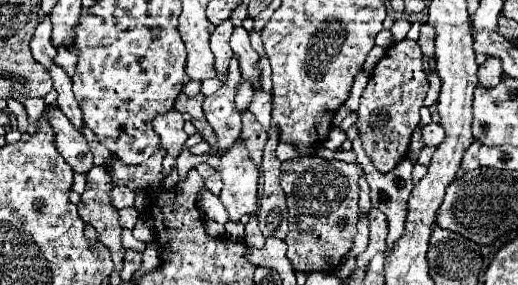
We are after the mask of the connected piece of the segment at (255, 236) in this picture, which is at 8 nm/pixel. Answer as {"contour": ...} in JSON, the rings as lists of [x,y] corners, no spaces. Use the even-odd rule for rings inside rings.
{"contour":[[[253,214],[253,216],[249,218],[249,222],[245,224],[245,236],[243,236],[243,240],[245,240],[245,244],[249,244],[249,246],[263,246],[263,244],[265,244],[265,238],[263,238],[263,234],[261,234],[261,230],[259,230],[257,216],[255,216],[255,214]]]}

